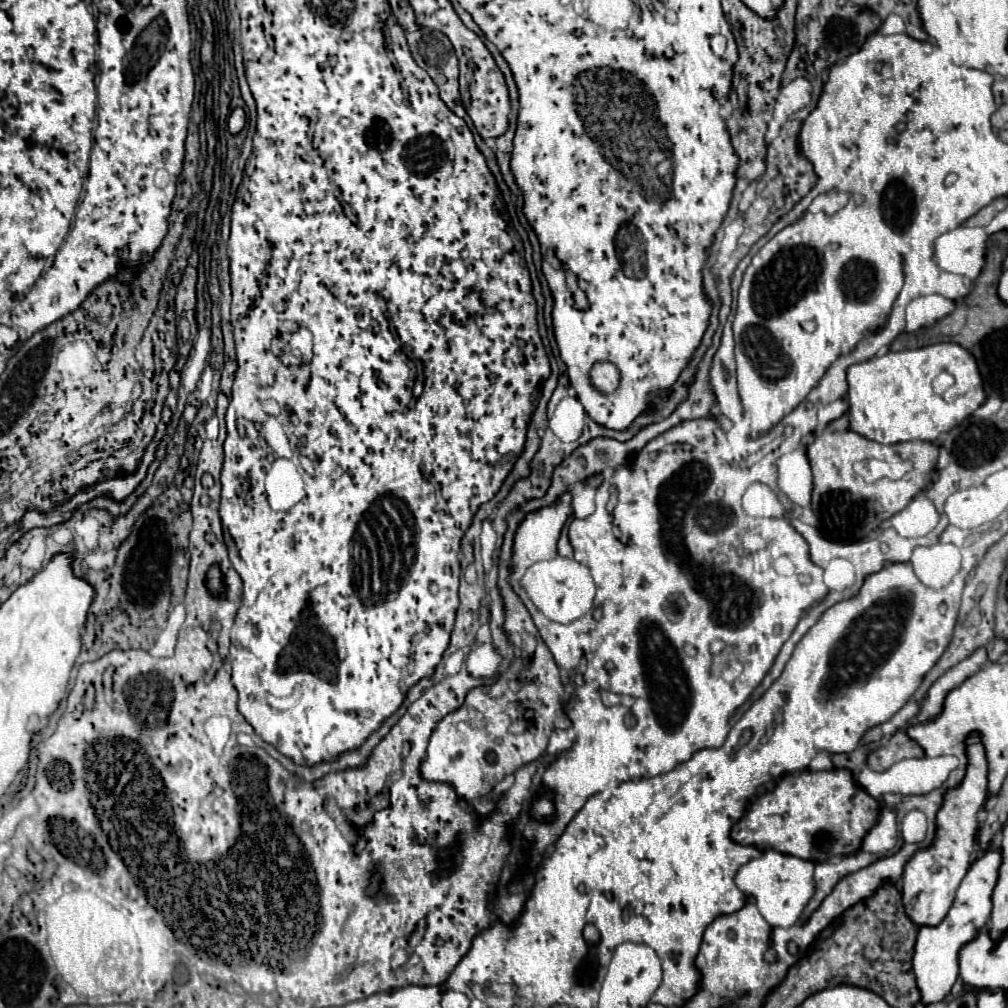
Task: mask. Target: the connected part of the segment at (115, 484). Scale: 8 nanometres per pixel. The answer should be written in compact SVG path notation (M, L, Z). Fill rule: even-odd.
M158 429L154 441L152 441L150 447L146 449L146 455L144 455L144 461L142 461L138 473L134 473L134 475L130 475L130 477L114 477L114 479L108 479L108 481L102 481L102 483L94 485L94 487L84 489L82 493L78 493L78 495L74 497L74 507L80 507L80 505L84 505L84 503L88 503L88 501L92 501L92 499L96 499L96 497L102 497L102 495L104 495L104 497L110 497L110 499L116 501L116 503L126 501L126 499L134 493L134 489L138 487L138 483L146 477L146 471L148 471L154 455L156 455L156 449L158 449L160 439L162 439L162 429Z

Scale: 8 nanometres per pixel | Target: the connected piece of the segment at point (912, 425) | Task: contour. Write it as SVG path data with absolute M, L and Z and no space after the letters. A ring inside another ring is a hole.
M934 343L922 349L912 349L912 351L906 349L898 353L890 351L884 357L874 357L870 361L856 363L848 369L848 385L850 389L848 389L846 401L850 409L846 415L850 417L852 429L862 437L878 443L902 443L912 439L936 441L942 433L960 425L968 415L972 415L986 401L986 391L984 391L984 383L982 383L982 375L976 365L976 359L970 351L966 351L958 343ZM942 371L950 373L954 383L944 393L938 395L934 391L934 379Z

